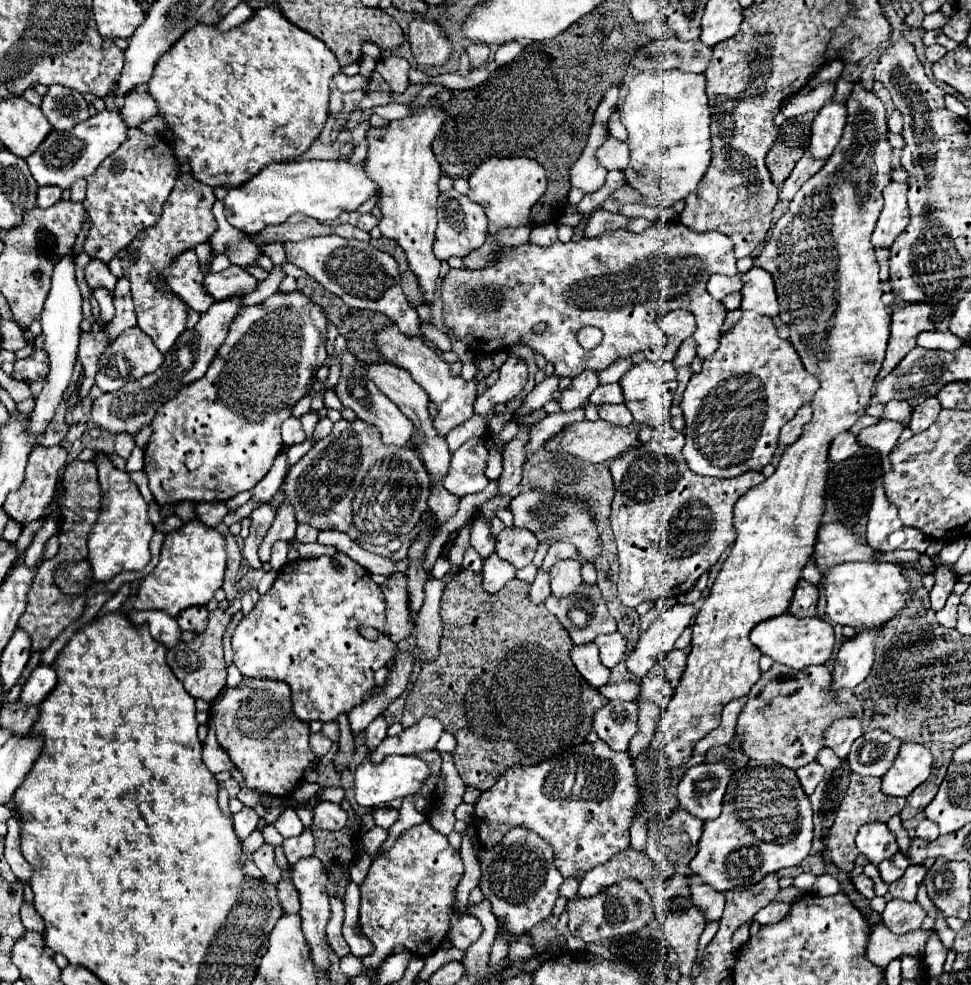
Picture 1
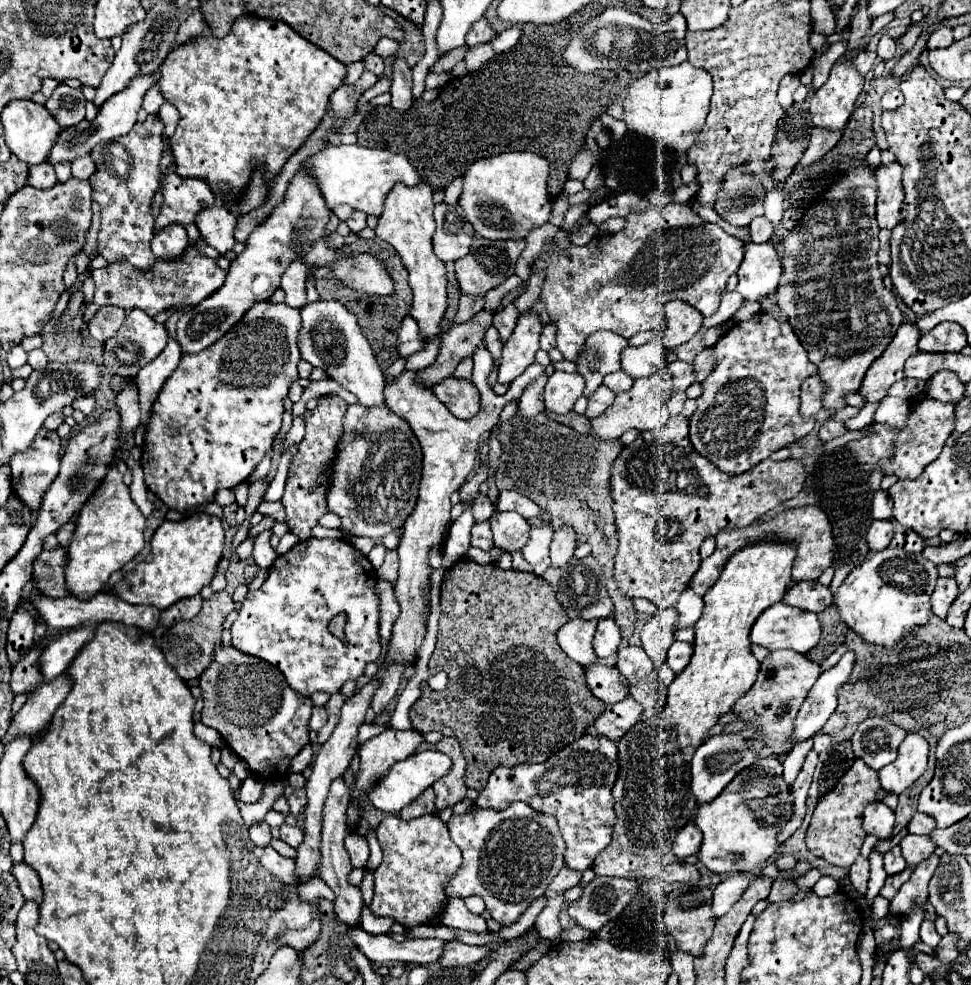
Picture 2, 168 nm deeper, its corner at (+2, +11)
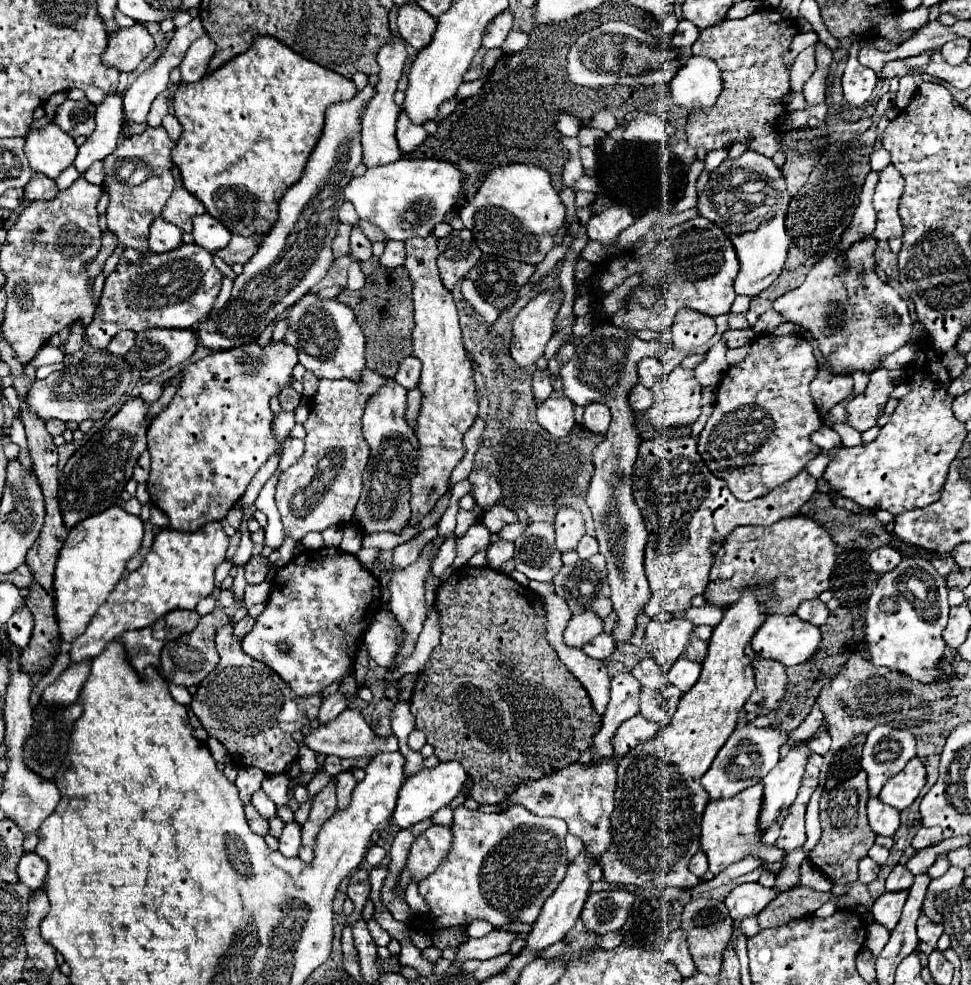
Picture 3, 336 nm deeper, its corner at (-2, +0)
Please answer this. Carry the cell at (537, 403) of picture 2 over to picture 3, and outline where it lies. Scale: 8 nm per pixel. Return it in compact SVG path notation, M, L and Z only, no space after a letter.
M535 369L533 371L533 397L537 401L545 401L553 393L549 377L551 377L549 369Z

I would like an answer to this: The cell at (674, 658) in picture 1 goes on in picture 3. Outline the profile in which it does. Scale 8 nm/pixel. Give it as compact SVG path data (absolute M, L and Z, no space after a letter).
M681 657L669 671L669 681L681 689L681 693L687 693L699 679L701 673L701 665L695 661L689 661L685 657Z

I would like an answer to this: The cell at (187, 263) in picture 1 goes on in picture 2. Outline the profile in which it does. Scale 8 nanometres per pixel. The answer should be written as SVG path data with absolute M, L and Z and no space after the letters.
M169 226L159 230L151 240L151 250L159 260L177 260L189 248L189 238L183 226Z

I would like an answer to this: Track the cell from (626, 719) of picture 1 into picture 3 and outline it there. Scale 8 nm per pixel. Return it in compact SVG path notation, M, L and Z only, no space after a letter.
M635 715L633 719L627 719L615 733L613 737L613 747L615 747L615 755L623 757L627 755L631 749L635 749L639 743L645 743L653 737L657 737L659 733L659 725L655 721L645 719L643 715Z

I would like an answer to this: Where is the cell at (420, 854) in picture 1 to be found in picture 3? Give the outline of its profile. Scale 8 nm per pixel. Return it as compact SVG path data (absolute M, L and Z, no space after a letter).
M431 825L427 831L423 831L413 841L409 859L407 859L407 867L401 875L401 885L399 885L401 895L405 893L405 887L409 885L411 877L419 881L437 869L437 865L441 863L441 859L447 855L447 851L451 847L451 837L453 835L451 835L449 827Z

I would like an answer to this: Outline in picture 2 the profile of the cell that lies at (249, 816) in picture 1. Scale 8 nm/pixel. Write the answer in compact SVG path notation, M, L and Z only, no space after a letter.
M249 776L249 778L241 784L239 798L241 798L243 804L253 804L253 802L259 800L261 790L263 790L263 780L257 778L257 776Z

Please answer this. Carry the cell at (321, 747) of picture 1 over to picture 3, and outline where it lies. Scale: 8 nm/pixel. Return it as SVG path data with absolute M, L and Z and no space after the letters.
M339 691L325 697L323 705L319 709L319 723L327 723L331 719L335 719L341 711L345 711L349 707L349 699L345 695L341 695Z

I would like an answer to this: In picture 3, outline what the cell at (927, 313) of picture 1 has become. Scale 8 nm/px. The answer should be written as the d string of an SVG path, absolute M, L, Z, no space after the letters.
M877 369L871 373L871 381L863 393L859 393L855 399L847 405L847 423L857 431L867 431L875 427L877 417L885 409L885 403L889 399L889 393L895 389L895 385L887 377L887 369Z

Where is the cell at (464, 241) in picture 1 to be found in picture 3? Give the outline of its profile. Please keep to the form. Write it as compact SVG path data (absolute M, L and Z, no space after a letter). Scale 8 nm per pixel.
M467 229L453 231L451 235L443 237L437 243L437 249L437 267L441 273L441 281L447 291L453 291L457 281L461 281L467 275L467 271L475 267L475 263L481 257L481 251Z

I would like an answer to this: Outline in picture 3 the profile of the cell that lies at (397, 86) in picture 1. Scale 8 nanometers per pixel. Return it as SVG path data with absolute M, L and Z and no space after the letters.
M405 113L399 115L397 141L399 141L403 155L411 155L417 149L417 145L421 145L425 141L425 137L427 137L427 133L421 125L413 125Z

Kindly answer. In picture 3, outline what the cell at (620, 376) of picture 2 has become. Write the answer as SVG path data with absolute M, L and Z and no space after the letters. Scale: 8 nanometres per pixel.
M635 385L629 393L629 403L635 411L647 411L647 407L651 407L651 403L653 403L651 389L647 389L643 385Z

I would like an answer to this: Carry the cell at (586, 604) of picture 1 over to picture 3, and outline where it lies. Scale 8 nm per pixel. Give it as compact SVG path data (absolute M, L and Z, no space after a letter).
M601 553L575 565L563 565L553 583L557 595L563 597L571 607L571 613L591 609L601 619L605 619L613 611L607 587L605 559Z

